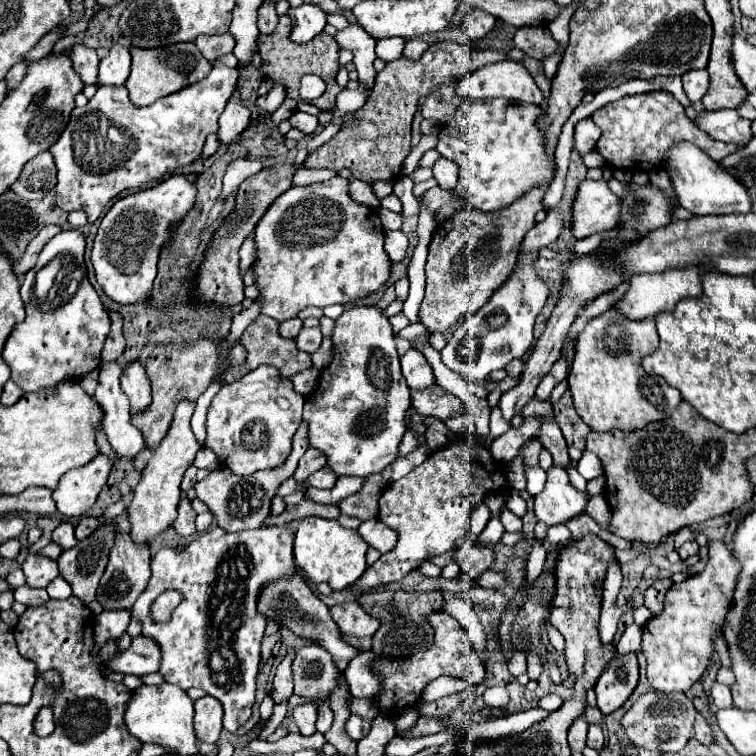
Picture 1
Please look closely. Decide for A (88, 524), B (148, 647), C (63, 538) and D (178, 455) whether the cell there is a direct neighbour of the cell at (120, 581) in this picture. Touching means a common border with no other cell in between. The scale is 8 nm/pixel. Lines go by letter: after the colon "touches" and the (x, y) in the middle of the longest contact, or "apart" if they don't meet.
A: apart
B: apart
C: apart
D: touches (134, 539)

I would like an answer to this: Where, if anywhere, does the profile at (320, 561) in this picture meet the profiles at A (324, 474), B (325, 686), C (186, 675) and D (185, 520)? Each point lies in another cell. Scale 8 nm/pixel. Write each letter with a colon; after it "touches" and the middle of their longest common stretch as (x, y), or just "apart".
A: apart
B: apart
C: touches (294, 555)
D: apart

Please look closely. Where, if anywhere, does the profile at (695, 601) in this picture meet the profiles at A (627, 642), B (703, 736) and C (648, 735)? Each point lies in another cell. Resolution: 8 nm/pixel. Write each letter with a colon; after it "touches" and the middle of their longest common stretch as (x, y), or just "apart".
A: touches (641, 638)
B: apart
C: touches (673, 692)

